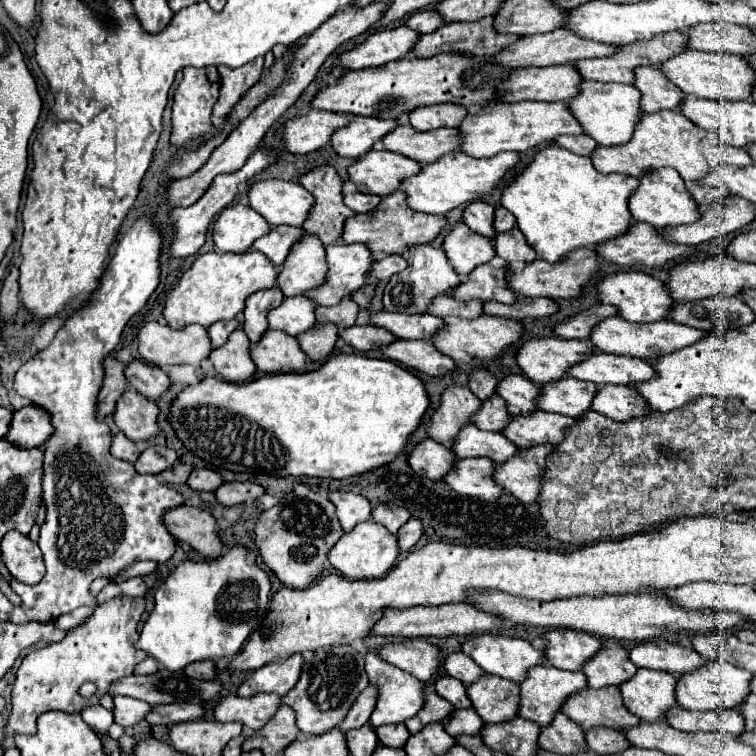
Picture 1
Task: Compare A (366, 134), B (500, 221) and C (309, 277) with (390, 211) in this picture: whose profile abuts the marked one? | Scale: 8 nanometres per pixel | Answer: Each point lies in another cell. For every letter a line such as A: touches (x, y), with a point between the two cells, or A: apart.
A: apart
B: apart
C: apart

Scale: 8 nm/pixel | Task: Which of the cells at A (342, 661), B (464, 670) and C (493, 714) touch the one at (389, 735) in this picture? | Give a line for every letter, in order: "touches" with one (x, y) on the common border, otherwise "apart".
A: apart
B: apart
C: apart

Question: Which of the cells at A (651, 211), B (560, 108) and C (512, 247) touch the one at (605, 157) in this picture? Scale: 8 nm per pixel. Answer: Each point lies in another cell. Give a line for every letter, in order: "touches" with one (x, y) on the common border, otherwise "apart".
A: touches (664, 167)
B: apart
C: apart

